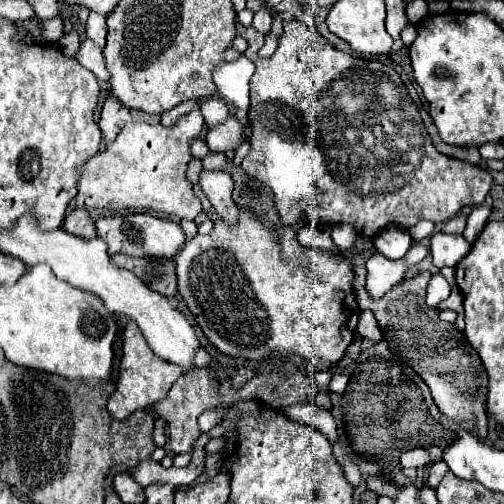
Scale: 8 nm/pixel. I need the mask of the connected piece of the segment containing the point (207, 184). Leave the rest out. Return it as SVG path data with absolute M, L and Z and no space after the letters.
M203 171L199 185L217 214L229 224L236 224L239 219L239 208L231 199L233 193L231 175L223 171Z

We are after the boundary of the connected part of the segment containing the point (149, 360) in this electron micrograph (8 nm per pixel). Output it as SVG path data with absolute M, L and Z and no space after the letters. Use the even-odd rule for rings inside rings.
M129 321L125 331L123 331L123 359L121 359L121 367L119 367L119 381L117 381L117 389L109 399L109 413L115 419L125 419L129 417L133 411L137 409L147 409L151 405L155 405L157 401L161 401L167 391L171 389L171 385L183 375L185 371L173 367L171 363L165 363L163 359L157 359L157 355L153 355L149 343L145 343L145 337L141 335L137 323Z

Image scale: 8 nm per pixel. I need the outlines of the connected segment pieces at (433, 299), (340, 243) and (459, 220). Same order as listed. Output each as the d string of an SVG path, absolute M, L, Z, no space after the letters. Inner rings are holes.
M433 275L431 281L429 281L429 287L427 287L427 303L429 307L435 307L439 301L447 299L451 293L449 289L449 283L445 281L443 275Z
M335 225L333 231L331 231L331 235L333 235L335 245L337 245L343 253L349 251L349 247L353 247L353 243L355 243L355 239L357 239L357 231L355 231L351 225Z
M455 215L453 219L441 225L441 231L445 233L463 233L463 229L465 229L465 215Z

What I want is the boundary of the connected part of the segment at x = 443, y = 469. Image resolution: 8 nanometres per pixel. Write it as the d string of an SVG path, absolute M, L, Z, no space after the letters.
M437 459L437 461L433 461L431 465L429 465L429 475L427 475L427 485L431 487L431 489L435 489L439 483L441 483L441 479L443 479L443 475L447 473L447 465L443 463L443 459Z

